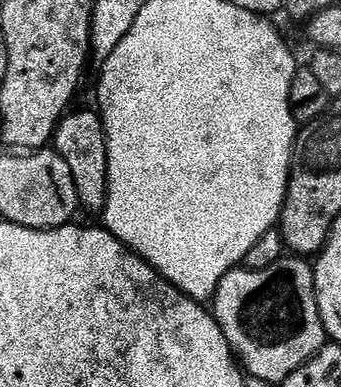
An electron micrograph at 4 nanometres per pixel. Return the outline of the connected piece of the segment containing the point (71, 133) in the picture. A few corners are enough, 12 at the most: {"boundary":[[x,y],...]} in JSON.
{"boundary":[[94,109],[68,112],[53,149],[69,164],[79,205],[107,207],[109,160]]}

